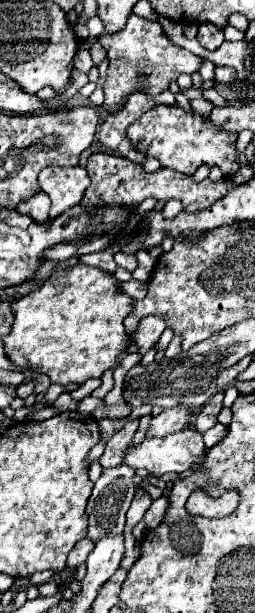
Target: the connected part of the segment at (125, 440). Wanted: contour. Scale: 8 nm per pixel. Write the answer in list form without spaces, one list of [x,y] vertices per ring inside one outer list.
[[[131,420],[119,432],[113,434],[113,438],[105,446],[103,456],[99,458],[103,468],[113,468],[113,466],[121,466],[123,464],[123,456],[125,456],[127,448],[131,446],[137,428],[139,428],[139,420]]]

